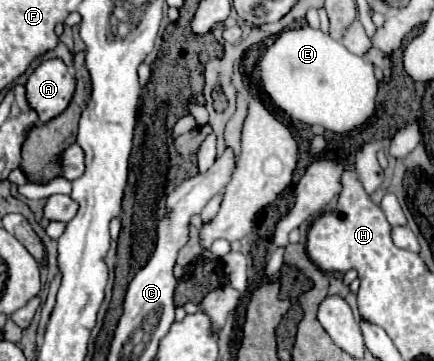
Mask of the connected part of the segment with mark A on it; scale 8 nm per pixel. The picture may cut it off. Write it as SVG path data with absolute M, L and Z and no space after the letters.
M44 60L32 72L32 76L26 82L26 98L28 98L30 108L38 114L40 124L46 124L48 120L60 116L68 108L68 104L72 100L72 94L74 94L74 76L62 60Z

